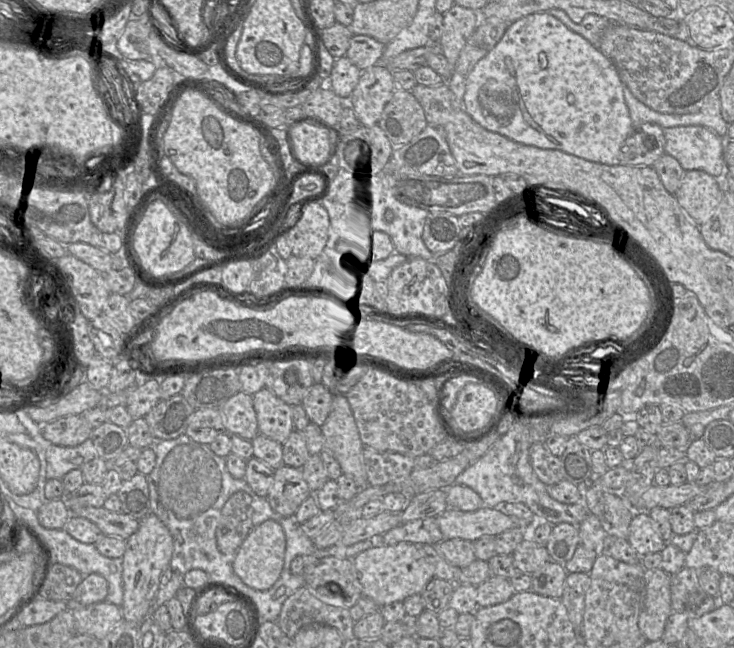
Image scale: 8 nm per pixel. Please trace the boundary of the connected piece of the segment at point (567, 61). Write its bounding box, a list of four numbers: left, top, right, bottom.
[462,12,632,165]

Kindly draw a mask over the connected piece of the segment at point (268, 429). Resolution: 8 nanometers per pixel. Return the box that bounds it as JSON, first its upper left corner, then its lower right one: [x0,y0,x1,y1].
[253,387,295,444]

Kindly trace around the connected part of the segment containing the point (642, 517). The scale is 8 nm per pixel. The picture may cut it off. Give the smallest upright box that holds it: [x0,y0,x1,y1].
[627,511,668,556]

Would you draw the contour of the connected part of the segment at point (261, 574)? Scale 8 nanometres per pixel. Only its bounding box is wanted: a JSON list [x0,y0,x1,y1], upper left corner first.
[233,520,286,590]

